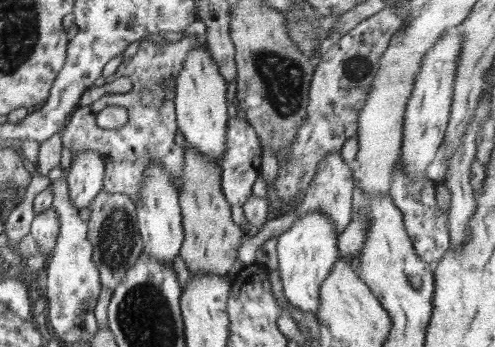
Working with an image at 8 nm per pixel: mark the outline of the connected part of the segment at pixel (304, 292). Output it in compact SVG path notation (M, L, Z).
M311 213L301 215L280 237L278 251L278 272L282 279L282 288L289 304L317 314L320 306L319 289L321 283L330 275L334 263L340 258L337 238L333 223L322 214Z

